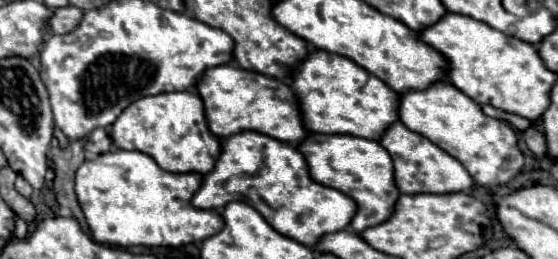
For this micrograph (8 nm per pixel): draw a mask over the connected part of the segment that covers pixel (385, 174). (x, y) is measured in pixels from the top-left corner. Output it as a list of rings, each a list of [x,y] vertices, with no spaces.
[[[310,133],[298,149],[308,161],[310,175],[314,181],[338,189],[352,197],[358,203],[358,211],[352,219],[352,227],[356,233],[362,233],[368,227],[380,225],[390,217],[394,211],[394,205],[400,197],[400,191],[394,183],[394,163],[390,153],[372,139],[362,139],[354,135],[322,135],[322,133]]]

